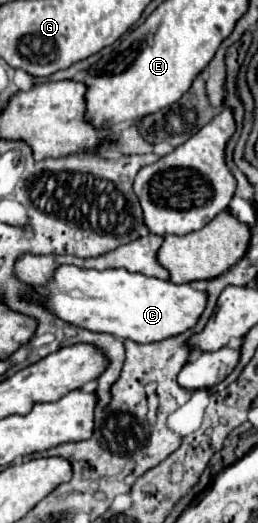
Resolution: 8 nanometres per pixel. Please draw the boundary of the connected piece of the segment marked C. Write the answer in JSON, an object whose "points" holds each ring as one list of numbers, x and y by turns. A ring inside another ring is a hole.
{"points":[[60,266,54,272,52,282,38,294,46,308,74,326,92,332,106,332,140,344,162,342,194,328,208,302,206,290,196,290,190,284,174,284,170,280,130,274,122,268,98,272,80,270,76,266]]}

